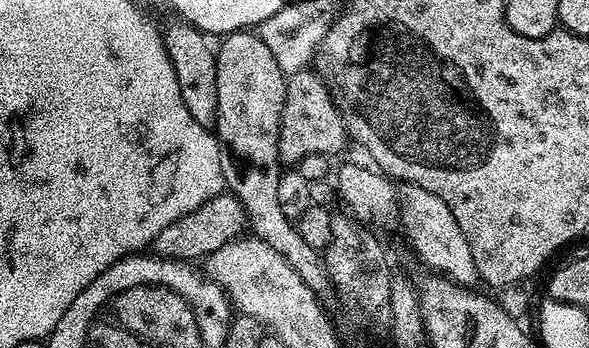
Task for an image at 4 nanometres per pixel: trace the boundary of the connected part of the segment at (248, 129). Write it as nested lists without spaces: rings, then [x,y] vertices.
[[[241,31],[227,34],[224,41],[216,49],[216,66],[218,67],[218,115],[214,132],[220,142],[220,163],[224,176],[224,187],[240,201],[247,213],[250,229],[255,236],[261,237],[298,275],[302,275],[302,283],[310,287],[317,295],[324,295],[332,289],[332,281],[328,278],[328,269],[324,265],[321,250],[312,249],[306,239],[302,239],[299,228],[289,218],[284,216],[282,207],[278,203],[278,183],[282,172],[282,162],[278,155],[278,135],[280,134],[280,120],[282,107],[288,82],[282,67],[278,67],[278,59],[274,59],[270,47],[262,43],[262,39],[255,32]]]

